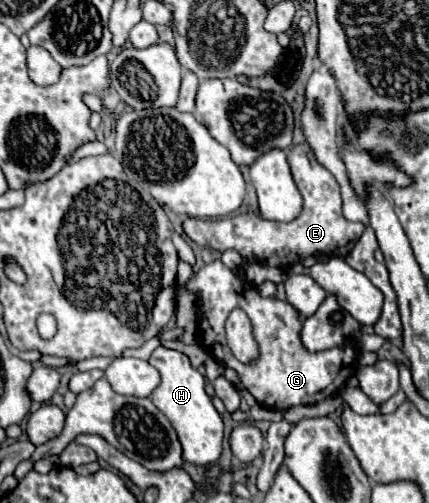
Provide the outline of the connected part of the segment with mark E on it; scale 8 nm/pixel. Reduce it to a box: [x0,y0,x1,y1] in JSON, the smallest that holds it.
[183,144,365,270]

